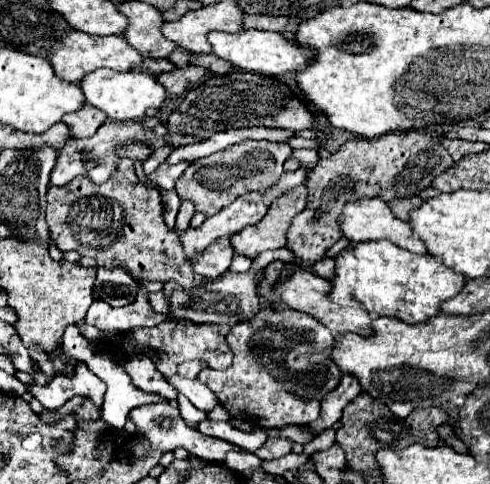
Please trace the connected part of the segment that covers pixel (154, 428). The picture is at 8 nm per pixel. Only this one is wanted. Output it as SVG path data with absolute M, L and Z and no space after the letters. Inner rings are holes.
M168 403L140 405L140 407L136 407L136 409L130 411L130 419L132 419L132 421L136 423L136 427L146 435L146 441L138 443L138 445L132 449L138 457L142 457L148 449L156 449L156 451L168 453L170 449L178 449L178 445L180 445L180 447L184 447L188 453L192 453L192 455L196 455L196 457L202 457L202 459L206 459L206 461L224 461L226 451L236 449L236 445L230 445L228 441L222 441L222 439L216 439L216 437L206 437L206 435L198 433L196 429L188 427L188 425L182 421L178 409L172 407L172 405L168 405Z

